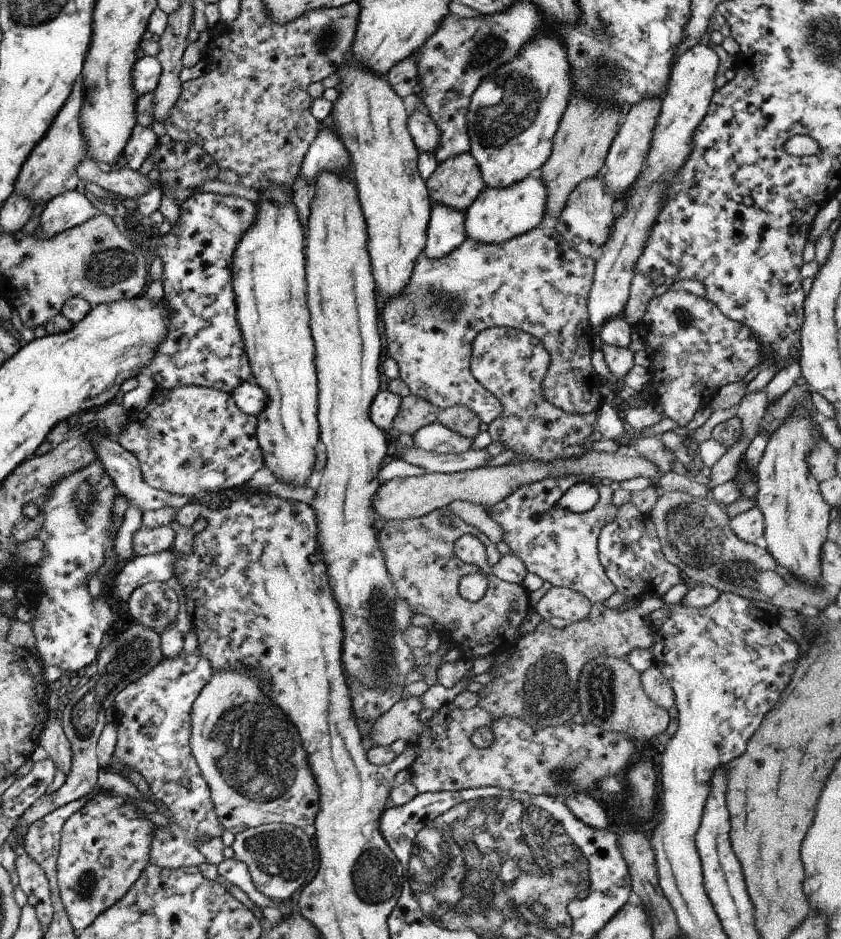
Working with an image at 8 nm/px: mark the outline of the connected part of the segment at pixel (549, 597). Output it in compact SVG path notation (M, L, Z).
M551 587L535 604L535 614L542 621L556 617L575 623L589 615L592 603L584 595L564 587Z

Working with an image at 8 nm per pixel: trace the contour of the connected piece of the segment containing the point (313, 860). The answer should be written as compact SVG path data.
M270 823L243 830L235 836L227 852L234 860L247 866L255 890L282 903L289 903L292 894L300 891L301 886L309 884L319 866L318 851L313 838L307 836L301 828L284 823Z

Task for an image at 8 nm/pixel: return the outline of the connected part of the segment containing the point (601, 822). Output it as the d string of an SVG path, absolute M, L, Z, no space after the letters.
M575 792L563 803L571 814L581 820L585 826L593 830L603 830L607 827L607 814L605 814L604 806L594 796Z

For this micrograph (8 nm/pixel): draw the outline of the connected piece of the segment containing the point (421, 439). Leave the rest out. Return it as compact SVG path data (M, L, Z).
M436 421L414 433L414 446L439 455L459 455L470 450L473 439L460 436Z

